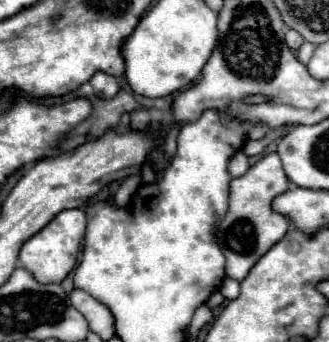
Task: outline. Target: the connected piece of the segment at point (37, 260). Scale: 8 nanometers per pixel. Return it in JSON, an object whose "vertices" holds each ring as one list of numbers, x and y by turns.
{"vertices":[[64,210,60,212,46,228,42,228,38,234,34,234,20,250,18,264,34,274,36,280,42,280,42,284,56,282,60,284,76,266,78,252,82,246,82,238,86,232,86,214,84,210]]}

